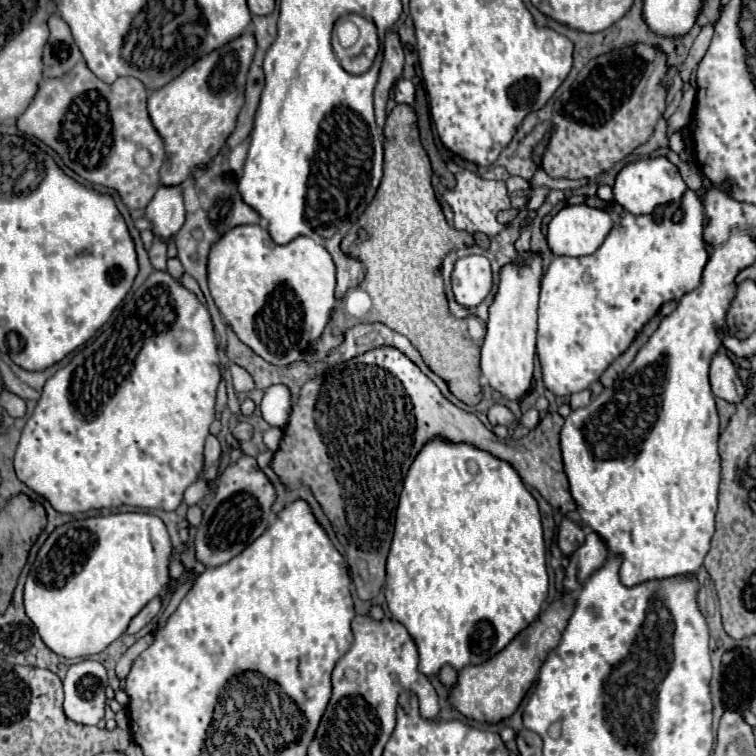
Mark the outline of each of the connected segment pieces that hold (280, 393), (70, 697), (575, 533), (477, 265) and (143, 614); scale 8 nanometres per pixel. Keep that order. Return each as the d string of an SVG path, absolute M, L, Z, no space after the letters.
M282 383L270 385L264 391L262 403L262 417L266 423L270 423L272 427L282 427L288 423L288 415L292 411L292 399L290 399L290 389Z
M98 661L70 665L64 677L64 713L82 725L96 725L104 717L106 669Z
M562 519L560 529L558 529L558 547L562 555L572 555L580 545L584 543L584 531L578 523L570 519Z
M484 255L460 257L452 271L452 291L456 301L470 309L478 307L492 289L492 269Z
M154 597L154 599L130 621L126 633L138 633L144 625L148 625L148 623L156 617L156 613L160 611L160 607L162 607L162 597Z

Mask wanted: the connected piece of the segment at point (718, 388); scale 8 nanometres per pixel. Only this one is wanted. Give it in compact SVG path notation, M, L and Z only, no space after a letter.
M716 353L712 357L710 385L712 385L712 391L716 397L722 397L730 403L738 403L746 393L742 381L738 379L734 363L724 353Z

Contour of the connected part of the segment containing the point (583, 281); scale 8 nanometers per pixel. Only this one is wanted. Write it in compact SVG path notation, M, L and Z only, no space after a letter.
M688 189L680 205L686 213L682 223L672 223L674 207L666 207L664 221L660 225L654 223L652 215L636 217L622 213L594 255L554 257L550 263L540 287L536 351L542 365L544 385L554 395L572 395L576 391L588 389L594 381L600 379L606 367L628 349L636 333L642 331L648 319L658 313L662 303L680 299L680 295L700 287L700 279L710 255L702 237L702 203L700 197Z

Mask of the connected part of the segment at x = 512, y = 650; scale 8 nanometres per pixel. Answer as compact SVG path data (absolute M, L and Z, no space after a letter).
M566 593L566 601L556 601L552 603L540 617L538 621L534 621L530 627L526 627L524 631L520 631L512 643L500 651L496 657L492 657L490 661L482 663L482 665L470 665L464 667L462 671L458 671L458 679L456 685L450 689L448 701L452 703L452 707L462 713L464 717L478 721L478 723L500 723L502 719L510 717L520 701L524 699L524 695L528 693L530 685L534 683L546 653L558 645L560 635L566 627L568 617L572 615L572 595Z

